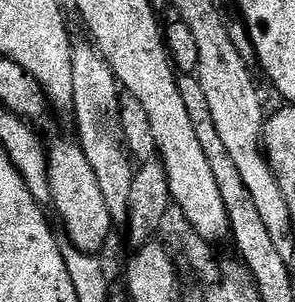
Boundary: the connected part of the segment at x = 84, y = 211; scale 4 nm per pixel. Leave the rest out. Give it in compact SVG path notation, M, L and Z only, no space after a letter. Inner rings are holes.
M74 138L59 139L52 146L50 144L47 152L47 172L49 173L51 203L53 208L55 207L56 213L59 214L64 229L67 230L66 242L73 244L74 247L82 251L102 252L102 247L106 245L107 238L111 235L113 220L109 213L109 205L105 205L105 197L97 185L97 177L93 174L93 167L89 165L88 158L85 157L85 153Z

